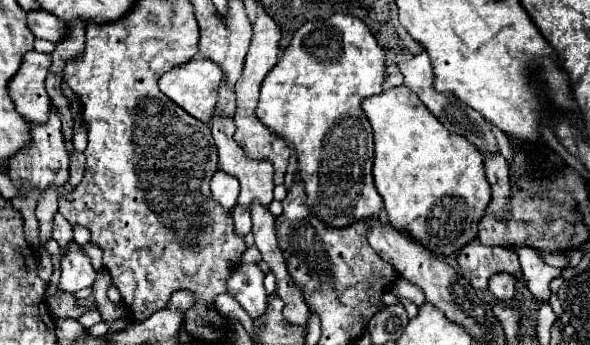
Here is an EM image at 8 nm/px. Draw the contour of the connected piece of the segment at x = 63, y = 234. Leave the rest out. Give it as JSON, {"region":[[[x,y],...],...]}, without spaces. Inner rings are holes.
{"region":[[[55,212],[55,216],[53,216],[53,238],[61,244],[61,252],[63,252],[63,246],[67,246],[73,240],[73,228],[61,216],[61,212]]]}

